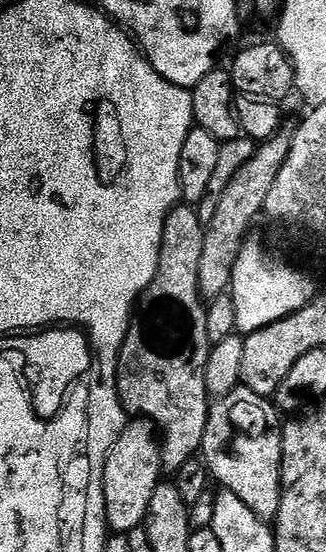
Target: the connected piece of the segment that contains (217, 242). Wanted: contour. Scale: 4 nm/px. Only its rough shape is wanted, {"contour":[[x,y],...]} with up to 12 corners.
{"contour":[[291,129],[259,143],[204,228],[198,288],[229,293],[234,264],[290,156]]}

